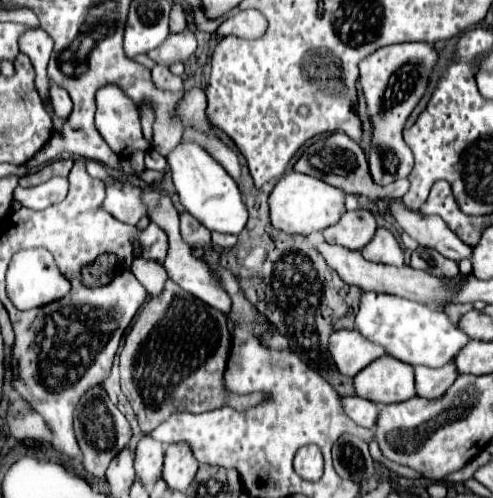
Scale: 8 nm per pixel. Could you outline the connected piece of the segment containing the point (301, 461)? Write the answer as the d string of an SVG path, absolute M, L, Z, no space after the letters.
M301 447L295 455L295 471L299 477L307 479L307 481L317 481L323 475L323 455L319 451L319 447Z

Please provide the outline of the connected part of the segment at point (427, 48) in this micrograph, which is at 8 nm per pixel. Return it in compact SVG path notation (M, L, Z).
M429 43L387 45L371 53L359 63L359 83L365 95L369 121L373 125L369 169L377 185L385 187L401 177L409 177L413 169L413 153L403 141L403 127L427 89L429 75L437 63L437 51Z

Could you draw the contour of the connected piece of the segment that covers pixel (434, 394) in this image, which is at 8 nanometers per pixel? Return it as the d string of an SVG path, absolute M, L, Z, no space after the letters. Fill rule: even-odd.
M455 363L431 369L431 367L415 367L415 387L419 397L437 399L441 397L457 379Z

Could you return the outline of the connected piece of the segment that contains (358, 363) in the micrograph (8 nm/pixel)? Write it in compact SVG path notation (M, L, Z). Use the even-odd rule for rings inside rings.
M335 331L329 339L329 353L343 375L355 377L363 367L373 363L375 359L387 355L381 345L371 343L359 331Z

